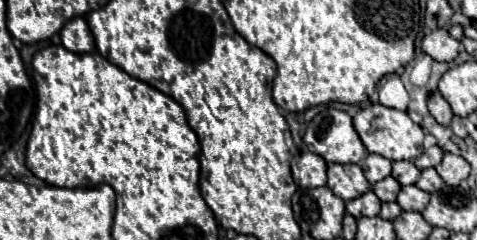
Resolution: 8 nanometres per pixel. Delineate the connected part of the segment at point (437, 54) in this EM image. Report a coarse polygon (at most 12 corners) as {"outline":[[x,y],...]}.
{"outline":[[446,28],[422,40],[422,50],[438,62],[458,56],[460,40]]}

